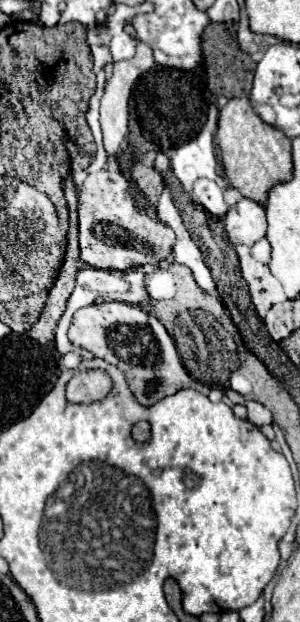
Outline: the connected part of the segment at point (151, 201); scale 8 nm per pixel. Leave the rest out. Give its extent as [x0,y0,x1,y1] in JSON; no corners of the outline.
[132,163,164,217]

